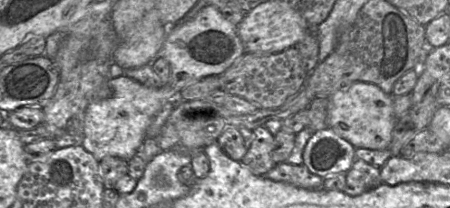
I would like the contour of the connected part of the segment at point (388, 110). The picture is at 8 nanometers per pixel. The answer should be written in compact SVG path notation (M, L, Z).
M354 82L329 97L329 127L355 148L389 149L396 120L393 97L372 83Z

